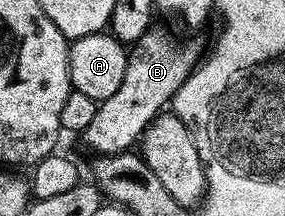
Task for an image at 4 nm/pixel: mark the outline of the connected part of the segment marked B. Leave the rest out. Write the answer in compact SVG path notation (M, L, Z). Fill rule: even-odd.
M152 27L141 39L130 46L125 67L125 80L116 93L109 99L99 102L97 115L85 127L81 135L92 154L110 155L126 153L142 138L143 133L151 125L151 120L158 117L172 104L175 92L185 83L185 79L200 64L201 52L195 41L187 41L178 45L163 29Z

